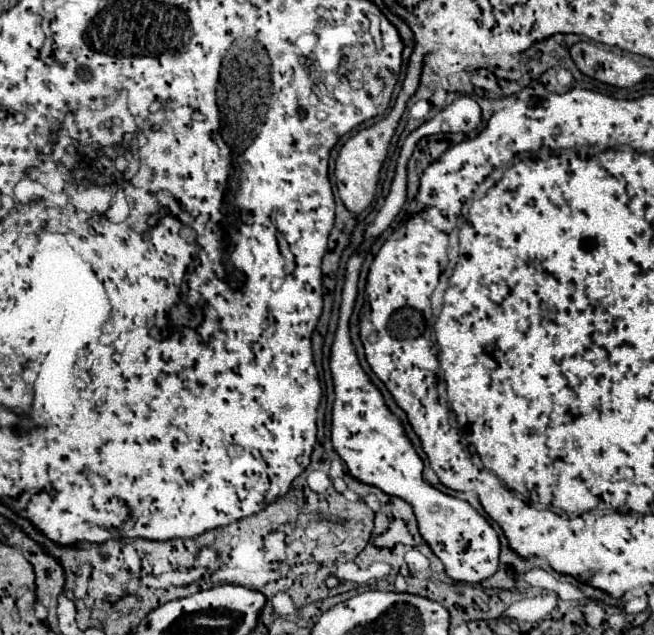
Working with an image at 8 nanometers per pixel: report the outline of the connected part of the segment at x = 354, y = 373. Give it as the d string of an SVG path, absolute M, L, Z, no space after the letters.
M361 255L351 259L345 275L345 285L341 294L341 307L337 321L335 339L331 345L329 367L335 383L335 403L332 408L332 446L345 461L349 475L361 483L379 487L383 493L401 497L413 507L417 517L419 533L431 547L431 551L445 565L447 575L457 583L479 583L497 571L499 563L499 537L485 517L481 517L467 501L443 495L429 483L421 479L423 461L415 453L411 441L407 439L401 421L391 415L383 395L369 381L359 365L355 347L349 337L349 317L351 317L355 297L357 297L357 277Z

